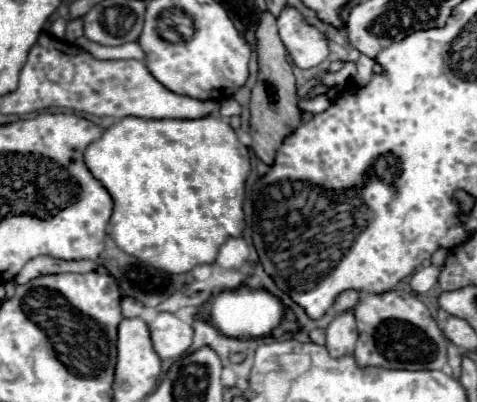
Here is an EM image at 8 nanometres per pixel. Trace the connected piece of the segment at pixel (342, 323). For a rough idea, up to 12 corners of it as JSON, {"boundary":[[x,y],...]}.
{"boundary":[[354,313],[336,315],[326,329],[332,357],[352,355],[358,331]]}

